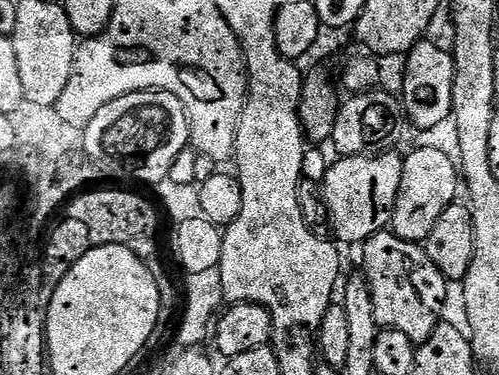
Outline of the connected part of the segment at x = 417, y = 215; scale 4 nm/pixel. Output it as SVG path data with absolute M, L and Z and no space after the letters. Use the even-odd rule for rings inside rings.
M425 146L422 150L413 150L404 155L401 191L398 194L397 207L394 210L391 225L392 233L408 242L423 244L439 224L439 216L458 201L457 182L459 186L459 166L441 150Z

